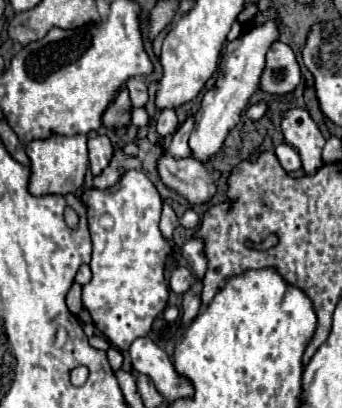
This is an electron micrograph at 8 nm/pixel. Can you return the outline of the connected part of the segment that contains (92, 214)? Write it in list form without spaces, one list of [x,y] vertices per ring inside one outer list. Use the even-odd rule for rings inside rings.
[[[128,170],[122,180],[108,190],[84,190],[82,202],[88,212],[92,238],[92,280],[82,286],[82,304],[110,344],[128,350],[136,338],[150,332],[154,318],[166,308],[168,300],[164,264],[172,254],[172,244],[158,228],[162,198],[142,170]],[[104,218],[112,222],[106,228],[100,224]]]

